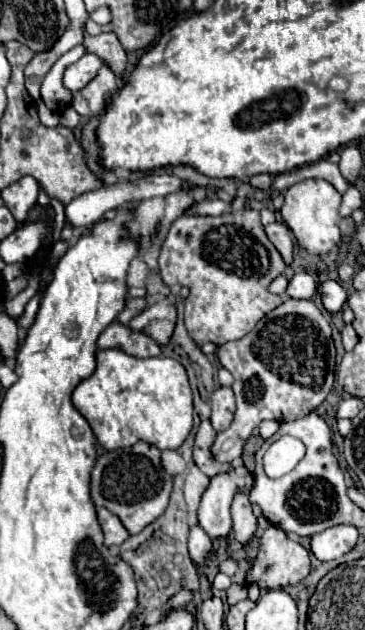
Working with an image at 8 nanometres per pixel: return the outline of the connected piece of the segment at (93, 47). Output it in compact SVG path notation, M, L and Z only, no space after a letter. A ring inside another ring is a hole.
M85 33L85 51L87 53L95 53L105 65L109 65L109 69L121 77L127 65L127 53L123 51L119 39L115 37L115 33L101 33L97 37L91 37L89 33Z

